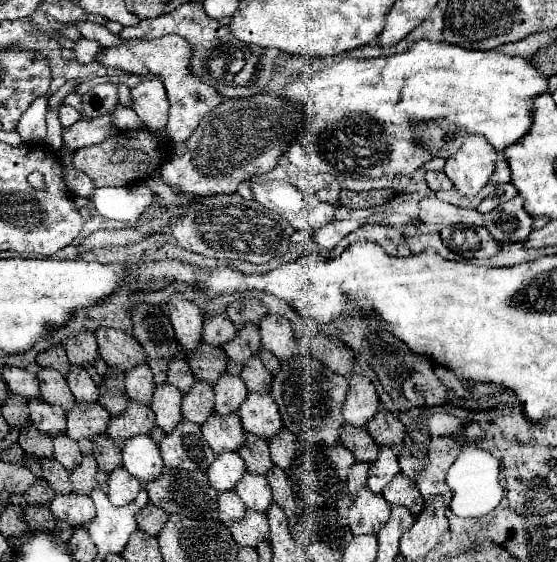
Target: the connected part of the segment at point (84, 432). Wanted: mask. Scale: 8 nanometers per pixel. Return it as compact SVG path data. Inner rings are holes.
M101 403L95 405L75 405L67 413L67 437L73 441L79 439L93 439L99 433L107 431L109 413L103 409Z

